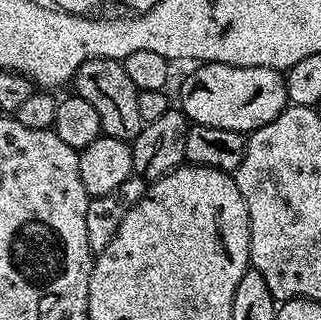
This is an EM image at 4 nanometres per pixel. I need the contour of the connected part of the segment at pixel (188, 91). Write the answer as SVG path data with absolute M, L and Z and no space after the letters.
M200 63L183 80L179 88L178 111L191 124L217 126L217 130L233 130L250 134L273 122L288 107L285 76L273 68L234 68L232 64Z

